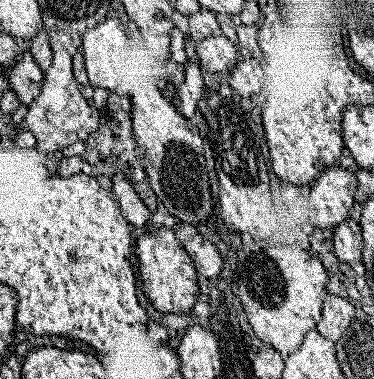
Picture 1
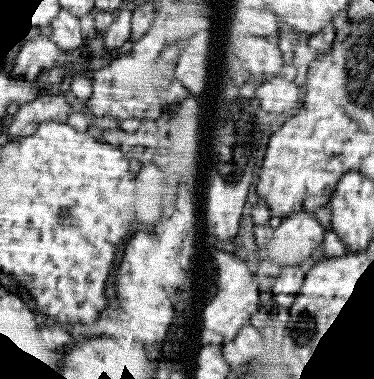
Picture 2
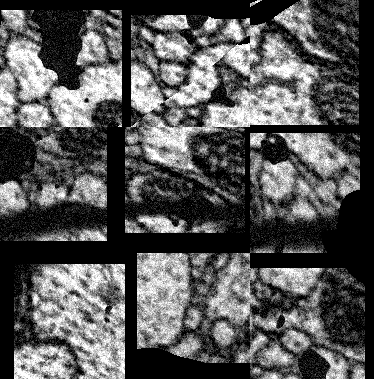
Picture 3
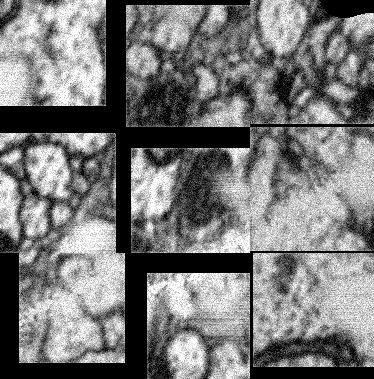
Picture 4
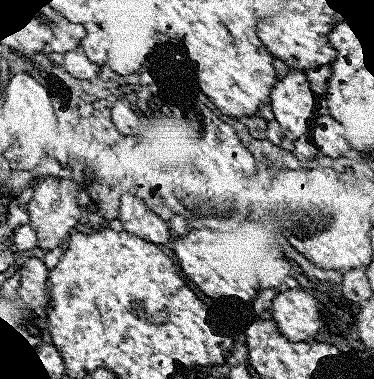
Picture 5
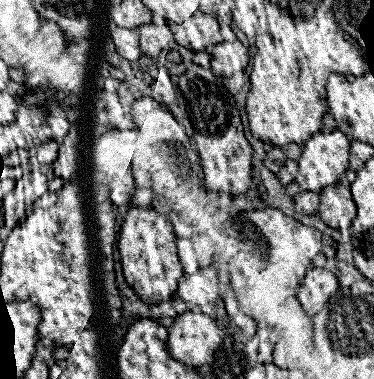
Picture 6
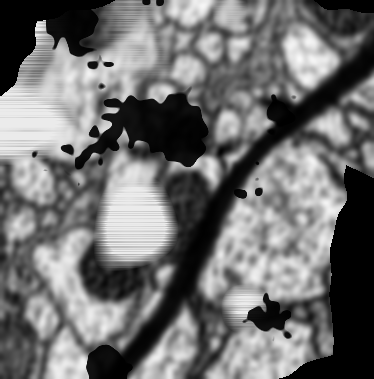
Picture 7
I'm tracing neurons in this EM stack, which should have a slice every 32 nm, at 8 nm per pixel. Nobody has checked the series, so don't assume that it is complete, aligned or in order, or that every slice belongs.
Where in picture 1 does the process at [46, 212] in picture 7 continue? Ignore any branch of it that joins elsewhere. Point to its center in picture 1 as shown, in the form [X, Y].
[322, 240]

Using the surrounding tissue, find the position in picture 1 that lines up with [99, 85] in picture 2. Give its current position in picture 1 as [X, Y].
[36, 126]

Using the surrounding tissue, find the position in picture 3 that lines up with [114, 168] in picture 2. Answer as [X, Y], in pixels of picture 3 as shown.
[173, 262]

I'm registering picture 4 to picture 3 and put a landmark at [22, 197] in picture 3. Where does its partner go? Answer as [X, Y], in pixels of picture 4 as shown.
[184, 336]

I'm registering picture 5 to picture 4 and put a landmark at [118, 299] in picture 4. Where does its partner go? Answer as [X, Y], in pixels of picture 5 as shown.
[340, 264]

